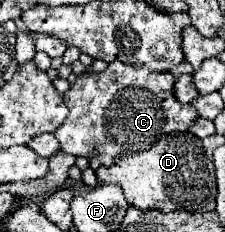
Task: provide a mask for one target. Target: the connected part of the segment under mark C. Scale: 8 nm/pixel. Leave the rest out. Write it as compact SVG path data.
M112 61L102 73L88 73L78 77L64 93L64 103L70 113L54 133L60 141L62 151L86 157L90 161L90 167L96 171L102 165L112 165L124 153L138 153L150 149L150 145L154 145L156 141L160 141L160 137L168 133L190 131L190 127L198 121L198 113L196 109L192 109L192 105L182 105L180 101L176 101L176 95L172 93L174 81L176 79L172 73L152 73L146 67L136 69L120 61Z

